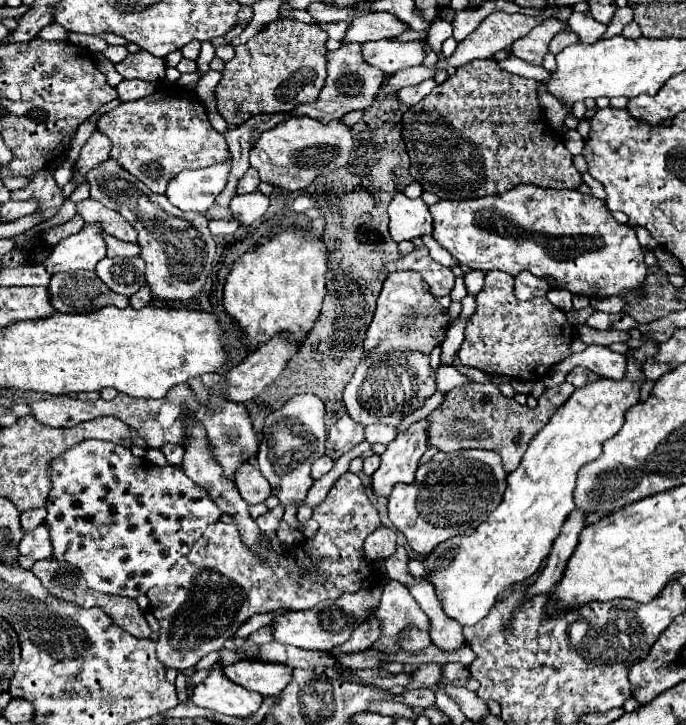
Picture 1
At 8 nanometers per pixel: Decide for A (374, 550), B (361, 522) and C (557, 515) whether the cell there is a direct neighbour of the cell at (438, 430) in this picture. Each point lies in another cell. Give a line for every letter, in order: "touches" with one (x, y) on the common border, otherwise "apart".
A: apart
B: apart
C: touches (540, 430)

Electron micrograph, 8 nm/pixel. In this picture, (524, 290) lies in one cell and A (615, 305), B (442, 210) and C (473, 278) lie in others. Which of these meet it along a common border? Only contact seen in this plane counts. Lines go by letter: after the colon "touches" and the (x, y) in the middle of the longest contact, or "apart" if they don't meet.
A: apart
B: touches (532, 274)
C: apart

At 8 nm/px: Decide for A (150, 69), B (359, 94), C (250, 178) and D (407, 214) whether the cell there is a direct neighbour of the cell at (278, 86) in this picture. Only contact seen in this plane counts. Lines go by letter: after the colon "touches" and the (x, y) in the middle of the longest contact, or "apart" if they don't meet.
A: apart
B: touches (320, 89)
C: apart
D: apart

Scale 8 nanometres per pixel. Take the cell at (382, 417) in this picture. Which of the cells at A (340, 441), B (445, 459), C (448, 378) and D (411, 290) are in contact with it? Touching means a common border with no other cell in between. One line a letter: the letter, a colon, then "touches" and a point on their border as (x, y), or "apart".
A: touches (354, 419)
B: apart
C: touches (435, 382)
D: touches (398, 351)

